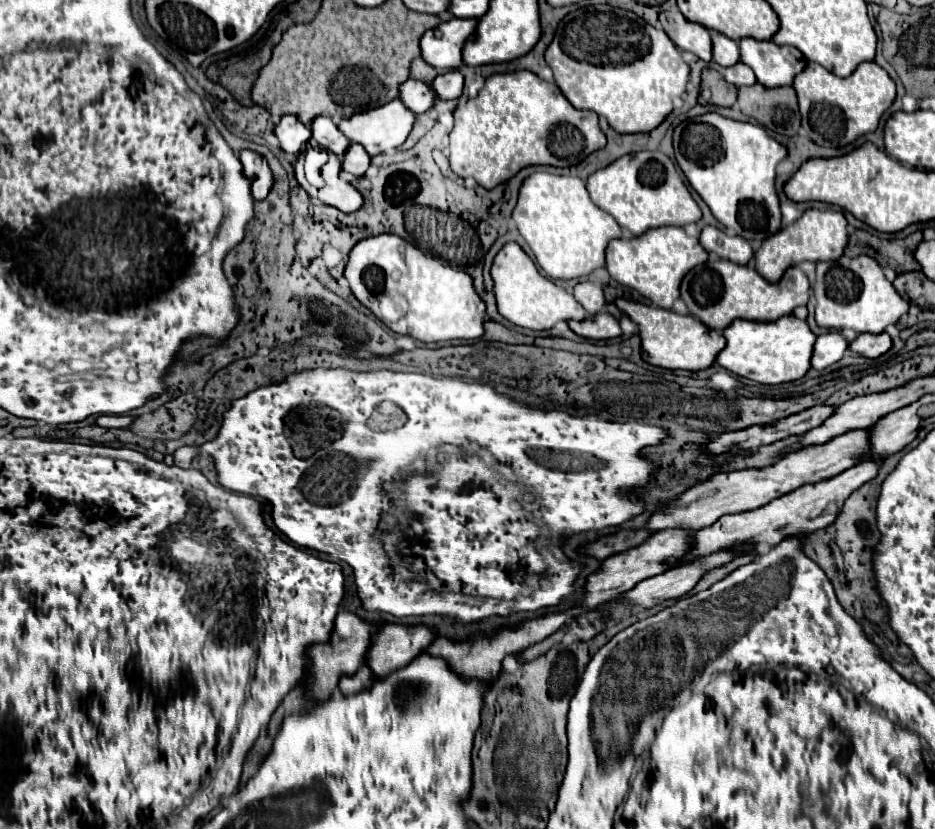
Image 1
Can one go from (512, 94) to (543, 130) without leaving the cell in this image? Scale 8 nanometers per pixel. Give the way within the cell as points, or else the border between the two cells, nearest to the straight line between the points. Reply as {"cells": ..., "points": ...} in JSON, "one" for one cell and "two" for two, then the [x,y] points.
{"cells":"one","points":[[534,108]]}

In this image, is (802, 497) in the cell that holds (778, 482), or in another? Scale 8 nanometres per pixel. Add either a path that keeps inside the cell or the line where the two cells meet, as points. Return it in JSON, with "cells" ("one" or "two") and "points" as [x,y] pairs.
{"cells":"two","points":[[734,514],[763,507],[766,503],[771,503],[774,499],[786,495],[790,491],[795,491],[798,487],[831,479],[849,469]]}

